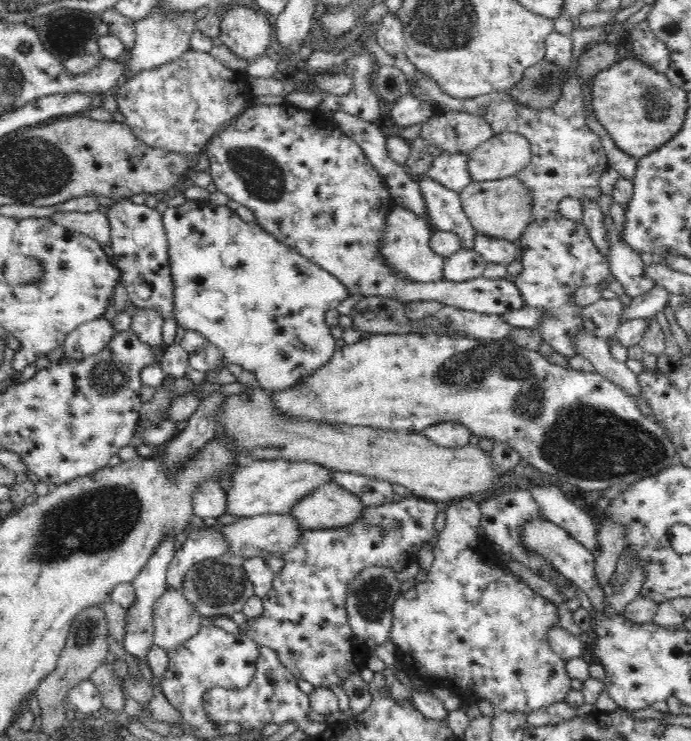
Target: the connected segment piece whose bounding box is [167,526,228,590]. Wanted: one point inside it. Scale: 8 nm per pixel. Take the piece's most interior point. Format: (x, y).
(205, 542)

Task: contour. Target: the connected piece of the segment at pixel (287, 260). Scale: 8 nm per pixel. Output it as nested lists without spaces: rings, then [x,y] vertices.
[[[188,199],[182,205],[176,207],[168,207],[163,212],[163,226],[168,238],[168,254],[169,263],[174,279],[174,316],[177,321],[177,326],[185,330],[195,330],[208,338],[208,340],[216,345],[221,350],[222,366],[214,373],[206,374],[206,381],[199,384],[202,386],[210,386],[215,382],[220,382],[226,377],[226,369],[228,364],[238,364],[243,370],[254,373],[258,381],[258,387],[262,387],[267,392],[282,392],[289,391],[290,388],[297,387],[305,379],[308,379],[314,372],[322,369],[325,364],[330,362],[332,355],[336,352],[334,349],[335,338],[330,333],[330,325],[325,321],[326,313],[329,310],[335,309],[350,294],[347,288],[335,276],[329,272],[322,270],[317,264],[311,260],[304,258],[299,252],[293,248],[286,247],[274,236],[264,231],[258,224],[250,225],[242,220],[231,208],[226,205],[216,205],[211,201],[206,200],[191,200]]]

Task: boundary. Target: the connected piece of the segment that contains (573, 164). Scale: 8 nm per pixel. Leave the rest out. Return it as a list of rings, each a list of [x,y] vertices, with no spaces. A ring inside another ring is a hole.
[[[554,31],[547,36],[547,43],[545,59],[561,70],[562,96],[554,105],[546,108],[534,108],[532,105],[523,104],[506,91],[468,99],[453,98],[440,87],[432,75],[420,69],[414,72],[409,90],[411,96],[418,101],[430,106],[436,104],[438,109],[464,111],[473,116],[480,116],[490,124],[494,135],[510,132],[524,137],[530,145],[530,164],[516,175],[516,179],[527,188],[531,197],[530,224],[557,218],[560,203],[565,198],[575,198],[581,202],[596,201],[601,195],[599,180],[610,168],[600,137],[592,132],[585,122],[586,106],[582,91],[584,80],[578,77],[576,59],[572,57],[571,37]]]

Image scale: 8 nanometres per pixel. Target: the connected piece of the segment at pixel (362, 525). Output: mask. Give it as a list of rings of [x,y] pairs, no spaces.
[[[405,496],[398,502],[386,501],[362,507],[350,524],[336,528],[302,529],[289,551],[282,556],[284,566],[275,574],[270,592],[261,598],[264,612],[258,618],[250,618],[239,626],[256,645],[274,650],[282,664],[298,679],[310,682],[314,687],[342,685],[351,674],[359,674],[366,668],[369,650],[361,645],[350,626],[347,599],[350,585],[366,568],[381,567],[400,573],[415,560],[418,549],[433,536],[434,520],[438,513],[435,501],[416,496]]]

